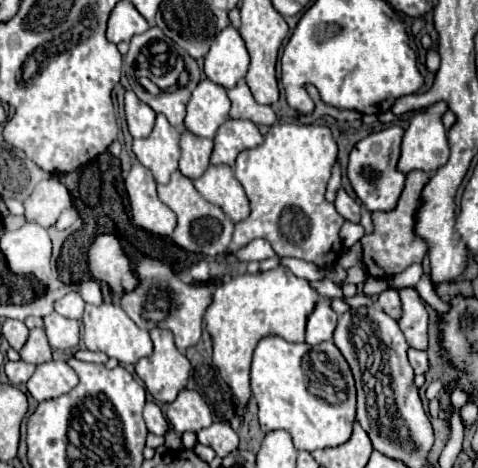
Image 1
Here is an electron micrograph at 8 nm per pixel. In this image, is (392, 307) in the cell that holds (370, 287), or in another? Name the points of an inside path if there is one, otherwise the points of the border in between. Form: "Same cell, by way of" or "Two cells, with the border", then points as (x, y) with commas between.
Two cells, with the border (378, 296), (382, 291), (388, 289), (389, 286)

